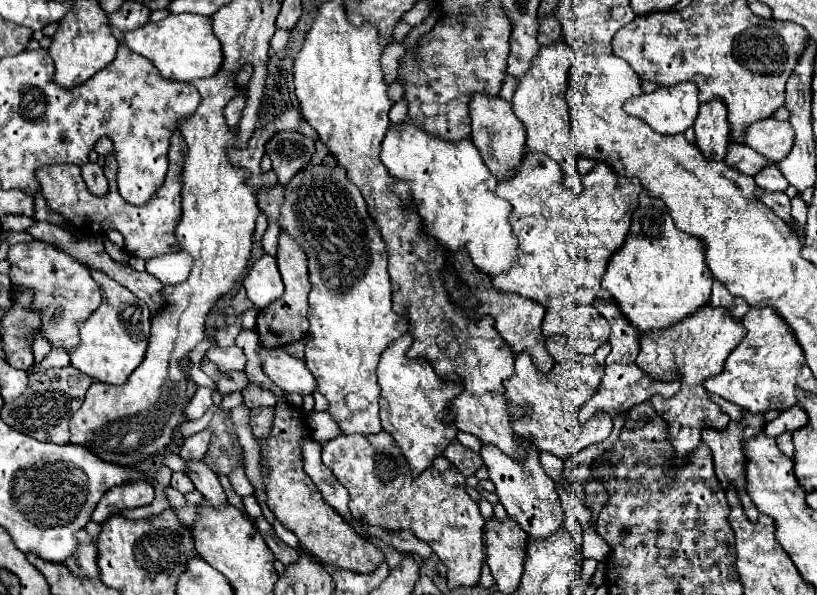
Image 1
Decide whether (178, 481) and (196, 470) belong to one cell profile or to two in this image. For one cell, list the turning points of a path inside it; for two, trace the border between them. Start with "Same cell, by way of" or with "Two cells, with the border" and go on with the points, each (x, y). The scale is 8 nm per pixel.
Two cells, with the border (185, 473), (187, 473), (187, 476), (189, 476), (189, 478), (192, 480), (192, 483), (195, 485), (196, 489)

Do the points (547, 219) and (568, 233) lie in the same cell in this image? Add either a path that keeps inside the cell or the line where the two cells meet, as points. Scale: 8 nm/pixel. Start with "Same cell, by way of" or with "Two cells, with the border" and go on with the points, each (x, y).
Same cell, by way of (558, 223)

